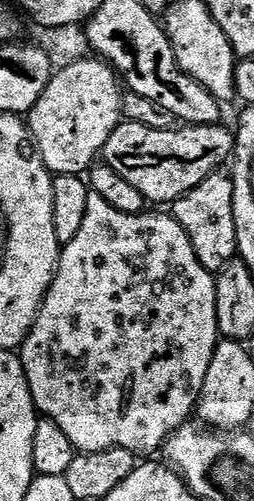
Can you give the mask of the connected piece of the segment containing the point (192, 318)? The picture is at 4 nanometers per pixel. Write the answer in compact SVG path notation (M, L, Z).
M90 192L87 199L87 215L79 227L79 235L75 235L75 239L71 239L71 243L67 243L62 248L61 258L51 287L45 296L45 302L42 303L39 315L29 329L29 334L25 336L25 344L19 350L38 414L42 418L59 423L67 439L71 439L73 446L83 453L108 449L126 449L134 455L153 453L156 449L158 452L170 435L194 416L197 402L201 399L207 371L211 367L213 355L219 344L215 307L216 290L217 282L214 274L209 273L207 267L203 267L203 263L199 263L195 255L195 247L191 247L191 239L187 239L187 231L183 231L181 224L168 212L124 213L111 207L111 203L107 203L107 199L103 199L98 193Z

